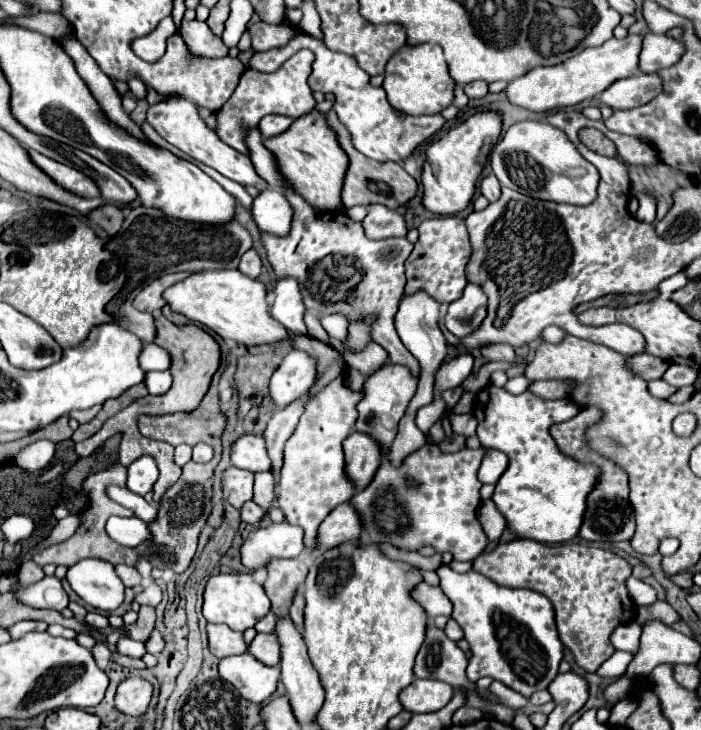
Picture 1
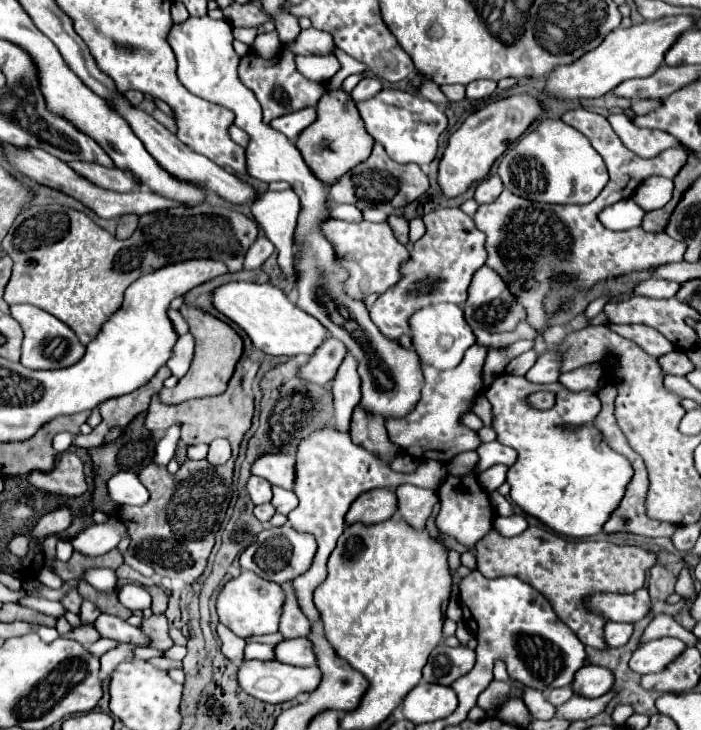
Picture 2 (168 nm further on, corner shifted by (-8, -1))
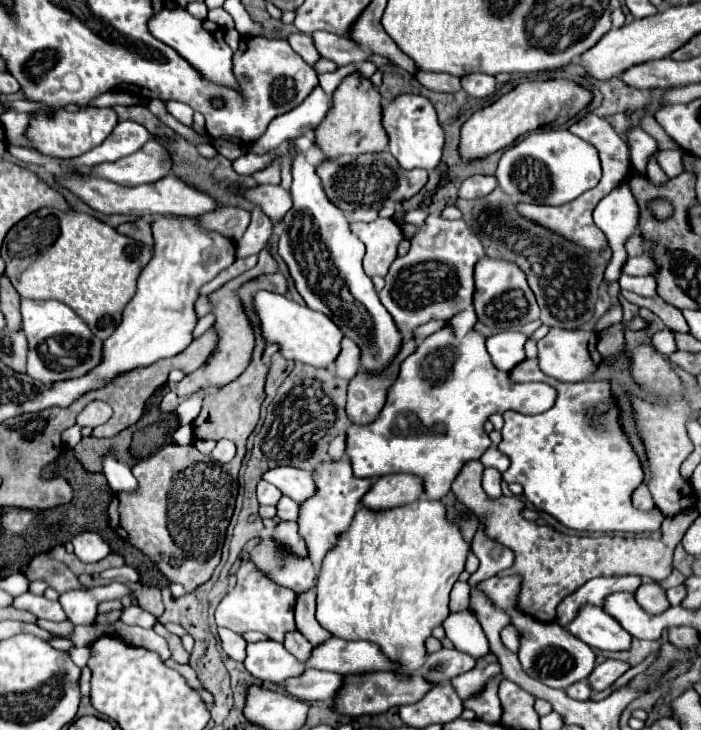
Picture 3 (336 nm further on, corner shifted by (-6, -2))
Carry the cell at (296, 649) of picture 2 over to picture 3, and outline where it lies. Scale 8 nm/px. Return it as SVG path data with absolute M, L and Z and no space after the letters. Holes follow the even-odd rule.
M328 638L312 648L306 668L358 674L370 670L392 670L394 664L388 662L388 658L372 642L346 642L340 638Z

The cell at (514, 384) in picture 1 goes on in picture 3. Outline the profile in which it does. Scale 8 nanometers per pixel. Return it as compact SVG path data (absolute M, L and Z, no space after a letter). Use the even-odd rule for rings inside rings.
M550 328L550 332L538 342L538 366L540 366L540 370L546 376L552 376L560 382L586 380L596 372L600 362L602 362L602 358L596 350L596 332ZM556 346L560 346L560 350Z

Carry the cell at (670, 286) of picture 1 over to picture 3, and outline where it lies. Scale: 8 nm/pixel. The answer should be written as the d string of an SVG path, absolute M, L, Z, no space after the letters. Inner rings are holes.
M622 274L618 280L622 290L630 290L638 296L646 296L646 298L654 298L656 296L656 278L654 276L628 276Z

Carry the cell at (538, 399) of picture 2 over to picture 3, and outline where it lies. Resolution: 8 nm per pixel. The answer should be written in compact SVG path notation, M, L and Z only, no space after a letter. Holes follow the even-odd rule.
M442 328L422 340L418 348L400 364L400 374L390 386L388 400L376 422L368 426L346 428L346 454L352 462L356 476L384 476L384 474L414 474L424 482L424 492L428 500L440 500L450 492L450 484L456 478L458 470L468 460L478 460L482 452L492 444L484 432L484 422L490 414L520 410L522 414L540 414L554 406L556 390L542 382L514 384L508 378L508 372L498 370L486 350L486 338L470 330L462 340L452 334L450 328Z

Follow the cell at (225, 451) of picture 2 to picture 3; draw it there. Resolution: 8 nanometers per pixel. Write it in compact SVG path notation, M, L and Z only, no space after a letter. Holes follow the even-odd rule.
M218 440L216 448L212 450L212 458L218 460L218 462L230 462L234 458L234 452L236 452L234 442L230 442L230 440Z

